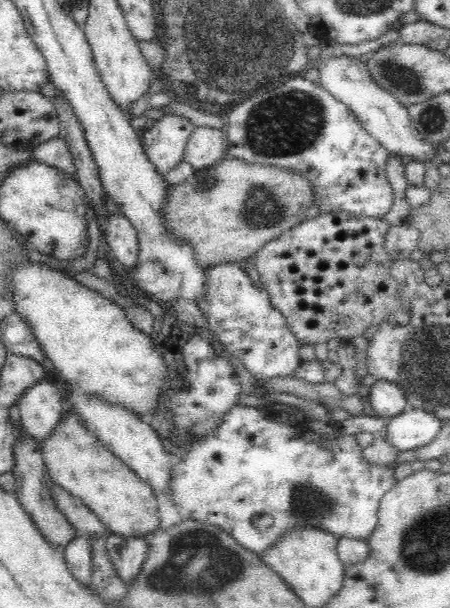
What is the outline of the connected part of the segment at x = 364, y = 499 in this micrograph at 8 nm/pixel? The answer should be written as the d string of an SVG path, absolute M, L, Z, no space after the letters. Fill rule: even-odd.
M236 402L223 414L223 418L221 418L221 422L219 422L219 426L215 428L215 430L211 430L209 434L205 434L205 436L201 436L198 440L196 440L192 446L187 450L186 457L183 461L175 461L172 466L172 475L171 475L171 484L170 484L170 494L171 494L171 500L173 502L173 505L177 508L177 511L180 514L180 518L182 520L190 519L195 520L197 522L203 522L204 524L209 524L211 526L217 526L218 528L221 528L222 530L225 530L227 532L227 535L231 536L233 540L235 540L244 550L249 550L258 557L262 557L263 554L266 553L269 548L273 548L285 534L289 534L291 530L295 530L295 528L305 528L307 526L308 528L315 528L316 530L323 530L324 532L329 532L330 534L333 534L338 540L341 540L341 538L351 538L352 540L368 540L369 536L375 532L375 528L377 528L378 520L379 520L379 506L381 506L383 495L386 494L388 490L391 490L395 483L398 481L394 474L394 469L396 467L395 464L391 465L381 465L381 464L371 464L370 462L367 462L362 455L362 450L364 448L361 448L359 446L359 443L357 442L357 439L354 437L354 435L339 433L339 430L335 430L335 434L330 437L326 437L325 435L316 433L311 427L307 425L307 421L298 422L295 425L287 424L287 422L276 422L270 417L271 413L266 412L265 410L259 408L259 407L252 407L252 406L243 406L240 402ZM305 432L313 432L314 434L318 435L317 439L306 439L304 436Z

